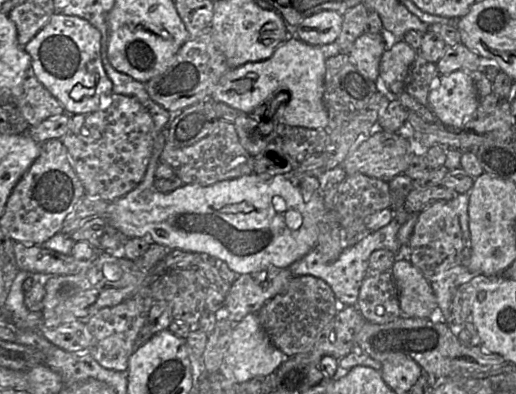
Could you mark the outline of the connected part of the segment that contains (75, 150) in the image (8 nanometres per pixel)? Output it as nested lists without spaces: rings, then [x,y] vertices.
[[[113,93],[101,109],[89,114],[70,115],[61,143],[85,194],[111,202],[126,195],[142,181],[152,156],[154,124],[149,112],[136,98]]]

